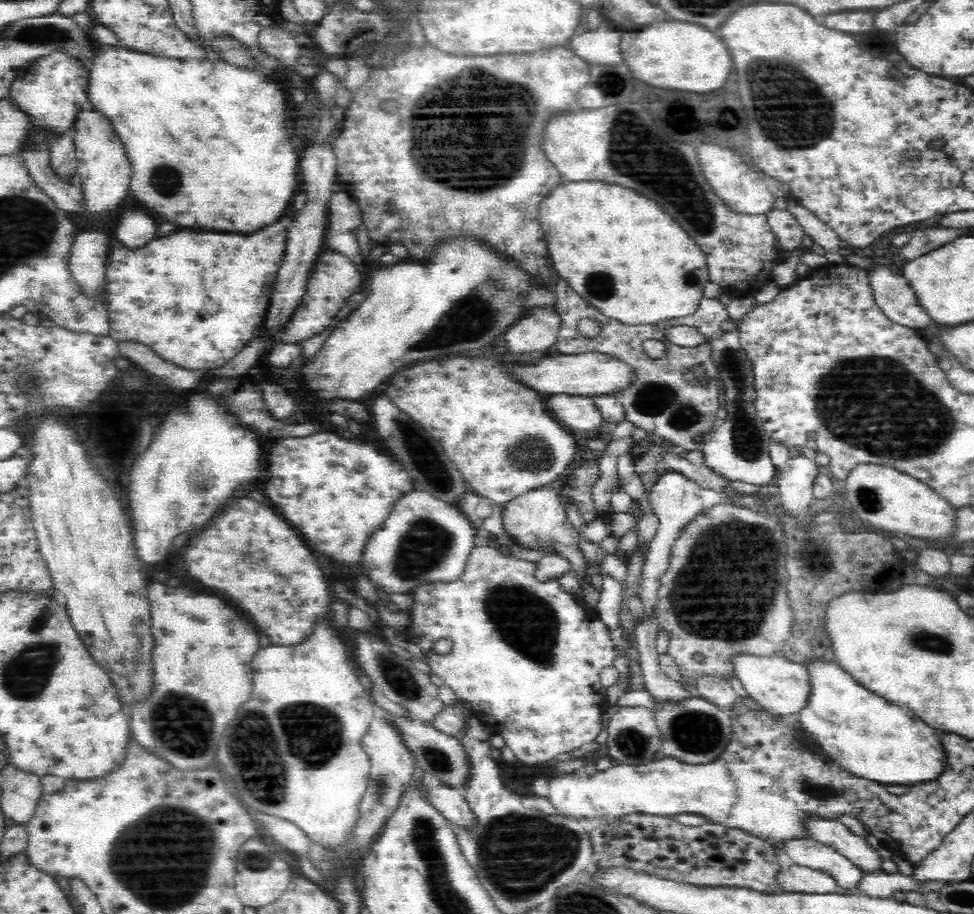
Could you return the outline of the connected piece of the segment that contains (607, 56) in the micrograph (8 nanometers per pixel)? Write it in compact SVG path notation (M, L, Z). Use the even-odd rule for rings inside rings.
M603 21L594 30L586 30L583 34L574 34L569 38L568 46L580 58L592 66L617 65L621 62L618 49L621 30Z

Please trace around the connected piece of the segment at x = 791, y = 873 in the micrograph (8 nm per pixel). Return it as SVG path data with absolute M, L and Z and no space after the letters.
M800 865L782 868L776 878L776 885L780 885L784 891L795 893L826 894L842 891L836 879L829 878L828 874Z

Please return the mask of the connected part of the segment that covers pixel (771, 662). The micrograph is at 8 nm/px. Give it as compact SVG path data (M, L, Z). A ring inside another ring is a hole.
M780 653L767 657L743 654L731 663L735 666L735 676L742 682L749 696L776 716L797 718L800 710L807 705L808 697L811 697L811 674L808 674L805 663L797 663Z

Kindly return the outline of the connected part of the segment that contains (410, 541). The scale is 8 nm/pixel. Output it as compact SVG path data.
M416 489L394 504L384 524L368 538L360 559L372 582L384 588L388 592L384 596L388 598L390 592L415 593L433 582L450 585L459 581L471 550L479 543L475 526L457 506L435 498L431 492Z

